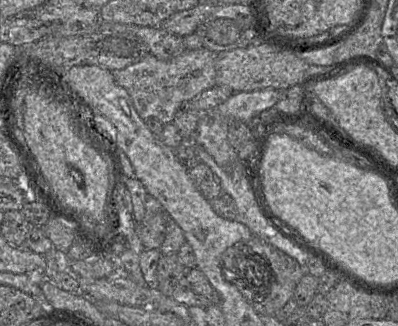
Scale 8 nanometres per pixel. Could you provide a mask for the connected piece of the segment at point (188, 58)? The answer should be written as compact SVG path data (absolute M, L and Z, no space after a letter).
M201 48L197 50L185 50L179 56L163 61L149 53L137 63L120 70L112 71L112 75L116 83L127 91L138 115L143 120L155 118L162 124L168 124L173 122L176 111L183 103L192 101L202 92L216 86L215 55L216 53L211 50Z

